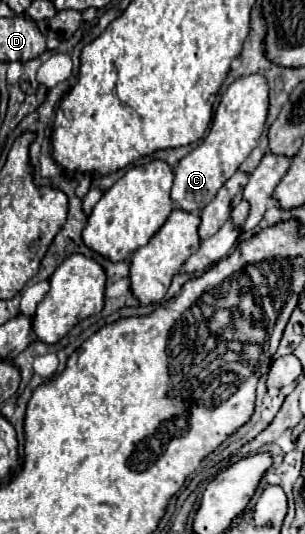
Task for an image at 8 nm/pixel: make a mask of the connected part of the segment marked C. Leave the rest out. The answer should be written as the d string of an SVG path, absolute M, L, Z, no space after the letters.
M259 74L237 78L221 94L221 102L215 110L207 138L191 154L181 158L181 162L175 168L175 180L171 188L171 200L175 202L175 208L197 214L215 198L217 190L237 172L239 164L257 146L267 120L267 106L269 86L267 80Z

